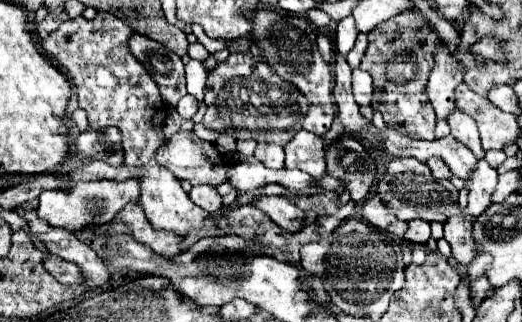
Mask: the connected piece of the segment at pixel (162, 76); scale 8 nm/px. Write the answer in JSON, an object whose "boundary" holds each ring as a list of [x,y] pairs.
{"boundary":[[[137,32],[129,38],[129,50],[159,86],[163,102],[175,108],[177,102],[187,94],[181,58],[167,50],[163,44]]]}

